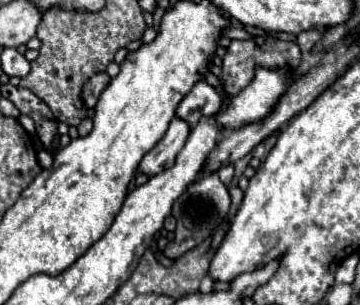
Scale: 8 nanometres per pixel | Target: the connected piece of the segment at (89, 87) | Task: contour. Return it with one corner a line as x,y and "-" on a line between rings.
98,73
96,77
88,79
88,83
84,85
82,95
80,95
82,101
84,101
84,105
86,107
94,107
96,101
98,101
98,97
100,97
100,93
106,89
108,83
110,83
110,77
106,73

